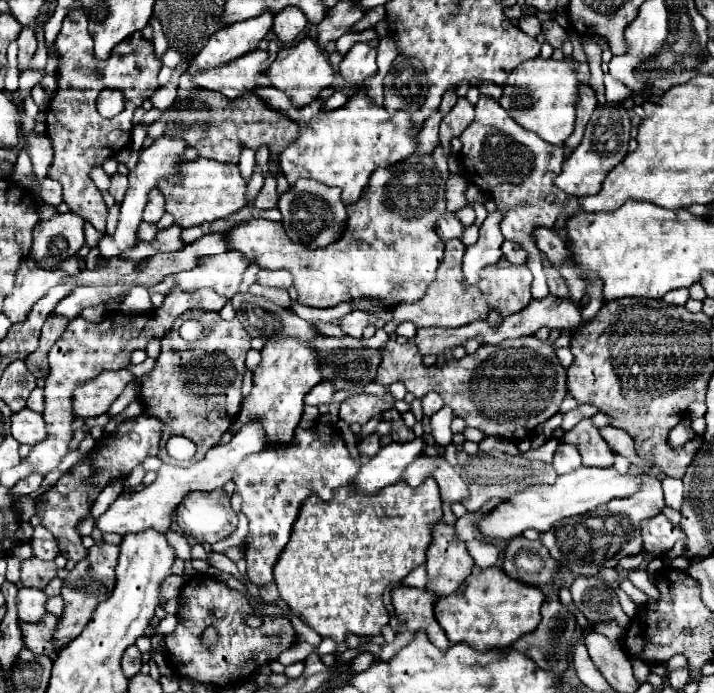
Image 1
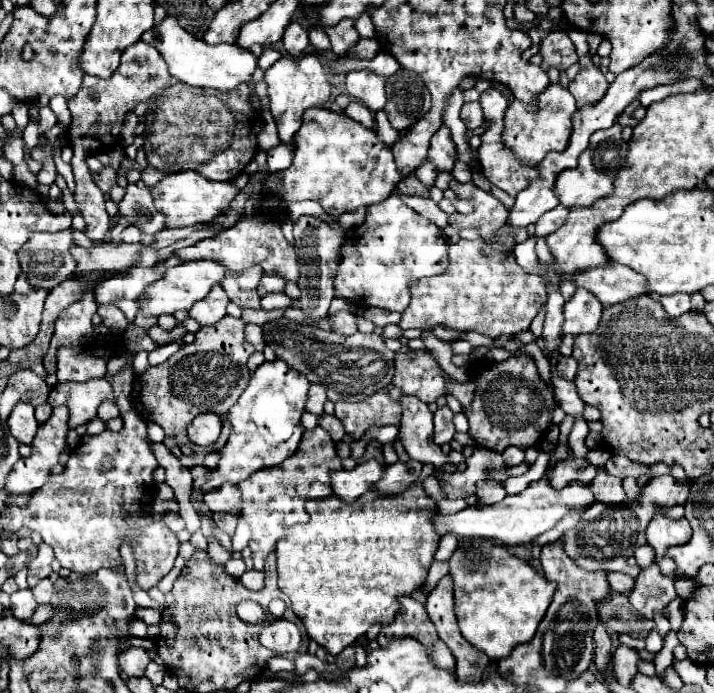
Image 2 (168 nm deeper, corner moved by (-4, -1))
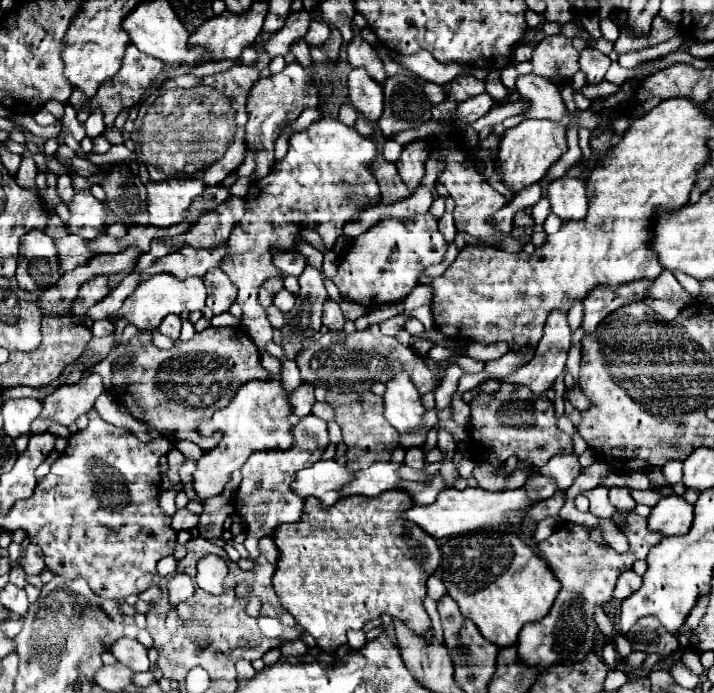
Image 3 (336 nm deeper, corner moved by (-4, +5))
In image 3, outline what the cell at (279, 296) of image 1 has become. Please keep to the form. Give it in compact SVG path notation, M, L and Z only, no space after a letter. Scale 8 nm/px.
M282 289L282 291L276 293L276 297L274 297L272 303L274 303L280 311L288 313L288 311L294 307L294 301L296 301L296 295L290 293L290 291L286 291L286 289Z

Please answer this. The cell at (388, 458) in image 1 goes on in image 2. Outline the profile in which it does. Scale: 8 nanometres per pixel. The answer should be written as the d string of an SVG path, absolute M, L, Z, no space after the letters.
M370 459L370 461L356 465L352 471L330 473L330 485L332 485L334 497L342 501L356 501L360 495L372 489L372 483L376 483L382 477L384 469L386 467Z

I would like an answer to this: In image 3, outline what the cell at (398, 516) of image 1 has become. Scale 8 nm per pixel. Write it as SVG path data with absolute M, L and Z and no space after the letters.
M400 489L382 493L374 499L362 495L342 497L342 501L332 507L324 507L318 499L308 497L304 505L304 519L298 523L278 525L274 531L272 537L274 543L278 543L280 557L272 585L280 597L282 607L296 617L296 621L316 639L318 647L324 651L336 651L346 643L348 629L362 629L366 621L376 619L382 613L402 619L412 631L428 631L430 619L422 605L422 597L426 595L426 579L440 565L442 551L436 539L424 531L418 529L412 533L404 529L400 511L406 511L412 505L412 497Z

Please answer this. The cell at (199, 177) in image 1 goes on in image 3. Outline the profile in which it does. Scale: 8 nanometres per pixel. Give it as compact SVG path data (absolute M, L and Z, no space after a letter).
M166 179L148 181L148 201L150 201L150 225L170 227L182 223L186 209L196 197L202 197L206 183L202 179Z

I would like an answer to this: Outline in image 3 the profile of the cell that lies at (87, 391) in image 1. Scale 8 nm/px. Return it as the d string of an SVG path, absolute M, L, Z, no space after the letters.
M90 373L74 385L56 387L42 401L42 417L52 417L60 425L72 425L80 415L88 413L94 407L98 395L104 393L102 377L98 373Z

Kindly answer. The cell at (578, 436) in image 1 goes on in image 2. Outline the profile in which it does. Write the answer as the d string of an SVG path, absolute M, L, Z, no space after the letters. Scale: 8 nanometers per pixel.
M600 471L598 477L594 479L594 483L590 483L590 489L594 491L594 497L596 501L608 505L608 507L616 507L616 505L622 505L626 503L626 493L622 489L622 479L606 473L606 471Z

